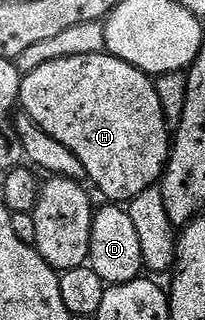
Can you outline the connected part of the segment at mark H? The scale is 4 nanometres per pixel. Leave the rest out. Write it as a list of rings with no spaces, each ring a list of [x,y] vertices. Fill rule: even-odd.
[[[97,53],[96,55],[72,55],[68,59],[52,59],[52,63],[44,63],[44,67],[36,67],[36,71],[25,74],[22,78],[22,86],[18,92],[18,100],[25,116],[30,117],[41,129],[48,131],[56,143],[64,143],[80,163],[84,163],[84,171],[89,184],[99,189],[110,203],[129,203],[136,195],[155,188],[161,182],[162,174],[166,172],[166,162],[170,160],[170,146],[172,144],[172,129],[166,123],[164,107],[160,107],[160,95],[156,95],[154,86],[155,78],[149,73],[132,67],[132,63],[124,63],[124,59],[116,59],[111,53]]]

